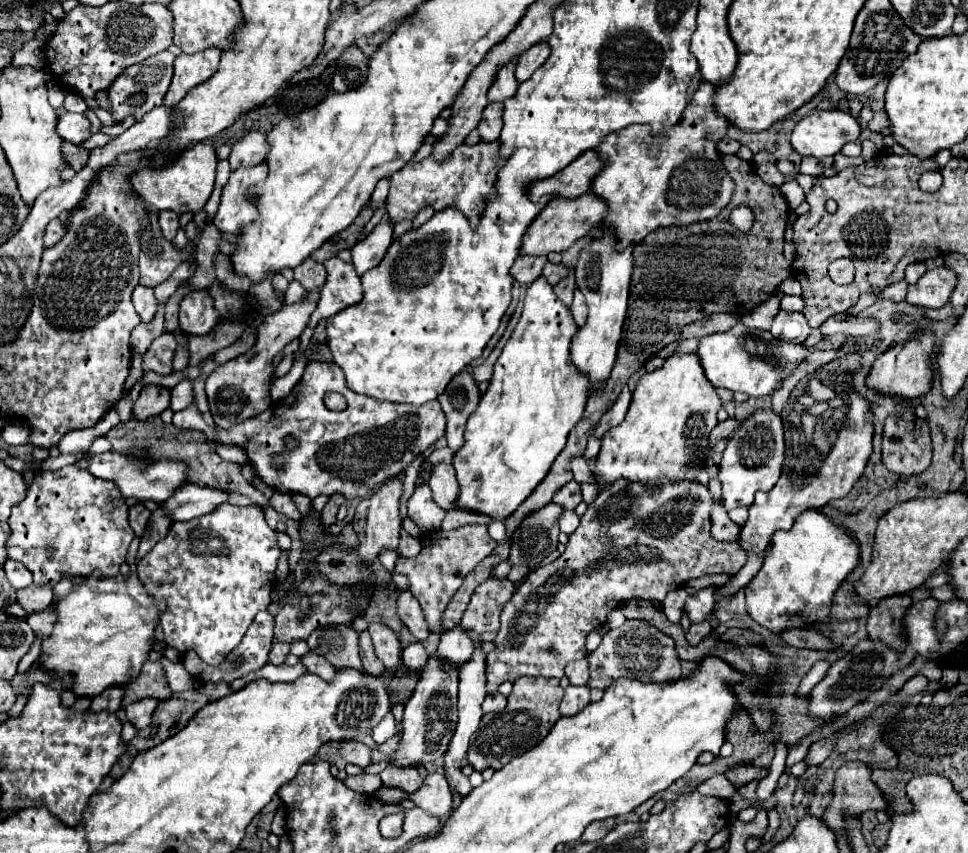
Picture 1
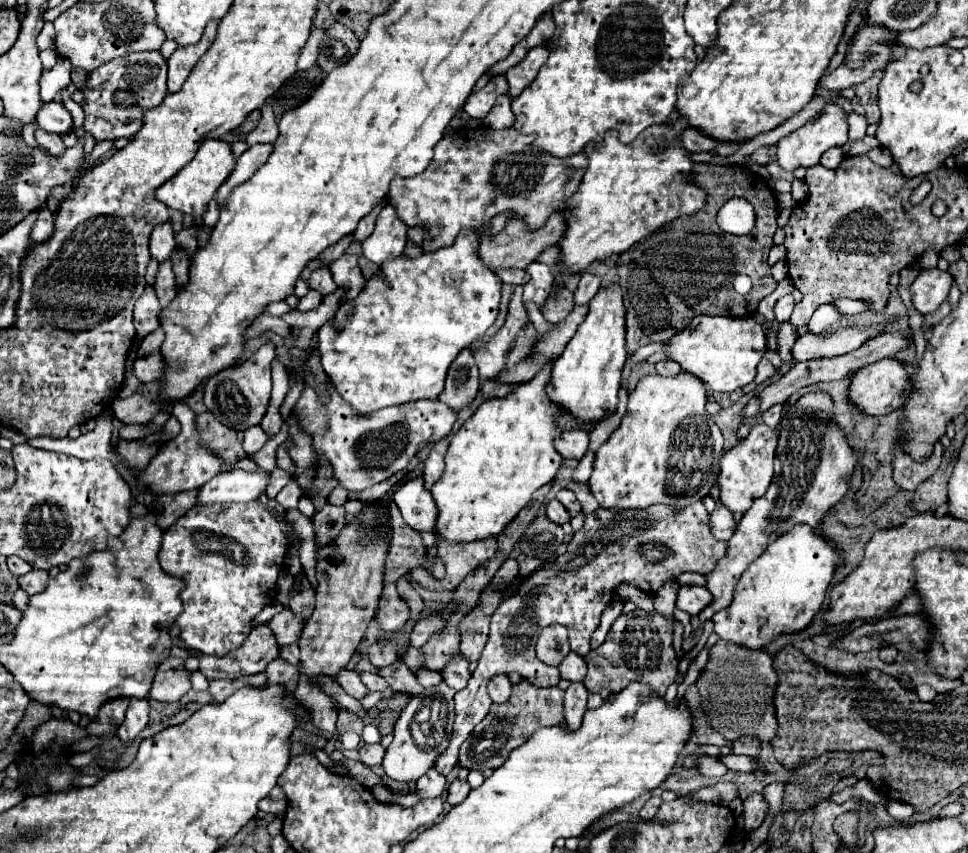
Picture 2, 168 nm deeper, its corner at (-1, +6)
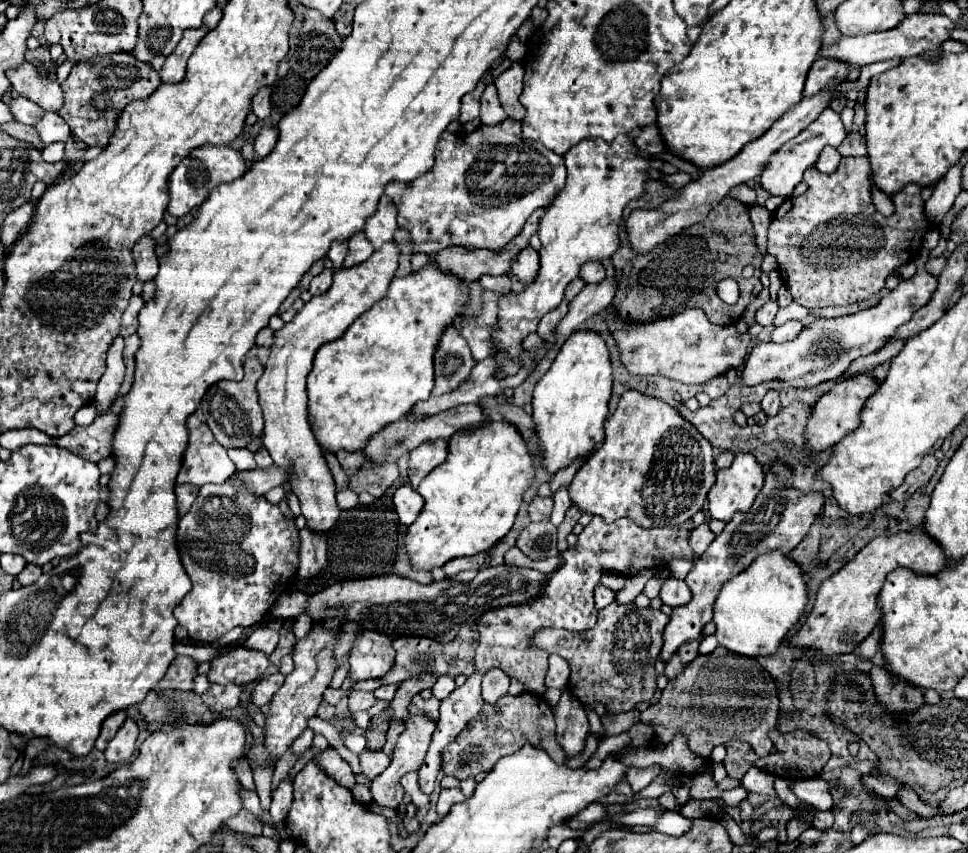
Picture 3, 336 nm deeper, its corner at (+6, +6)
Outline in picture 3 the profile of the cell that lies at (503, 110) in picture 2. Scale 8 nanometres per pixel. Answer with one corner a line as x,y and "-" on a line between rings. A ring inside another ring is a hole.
487,84
485,92
481,96
481,114
479,114
479,120
485,126
495,126
495,124
501,124
505,118
507,118
507,114
503,112
503,108
499,104
495,84

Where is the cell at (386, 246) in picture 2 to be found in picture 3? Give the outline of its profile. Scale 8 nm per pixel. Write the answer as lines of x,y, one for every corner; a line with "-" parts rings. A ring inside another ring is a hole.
381,196
379,208
375,210
375,216
371,216
371,220
367,220
363,232
377,250
385,242
393,240
395,230
397,230
397,208
389,196

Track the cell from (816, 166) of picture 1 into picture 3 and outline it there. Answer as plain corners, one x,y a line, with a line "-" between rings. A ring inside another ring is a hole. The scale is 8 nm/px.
823,148
823,152
821,152
815,168
817,168
819,172
831,174
831,172
835,172
835,168
839,166
839,160
841,160
841,154
839,154
835,148

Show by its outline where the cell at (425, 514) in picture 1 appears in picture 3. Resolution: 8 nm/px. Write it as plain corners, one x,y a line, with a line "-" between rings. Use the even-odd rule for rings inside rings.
409,484
405,486
399,486
395,490
395,496
393,496
393,502
395,502
395,510
399,514
399,522
409,526
415,522
415,518
419,516
421,508
423,508
423,498
419,492
415,492

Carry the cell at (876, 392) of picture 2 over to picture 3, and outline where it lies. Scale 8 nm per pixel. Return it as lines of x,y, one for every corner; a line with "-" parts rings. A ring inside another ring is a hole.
857,376
845,382
839,382
833,390
829,390
827,394
823,394
817,404
813,406
813,412
807,420
805,426
805,446
811,452
823,452
829,446
837,444
843,436
851,434
851,430
855,430
859,426
859,412
865,406
867,398
879,388
879,384
869,378
869,376

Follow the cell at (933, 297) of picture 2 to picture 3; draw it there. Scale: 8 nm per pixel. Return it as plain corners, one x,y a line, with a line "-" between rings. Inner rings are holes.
919,268
909,280
901,280
895,290
887,292
877,306
839,316
839,318
817,318
807,324
797,338
783,344
755,344
743,366
743,384
757,386
761,382
779,380
789,388
813,388
821,382
843,376
851,362
879,352
889,338
895,336
901,324
907,324
915,310
925,306
937,288
937,278

